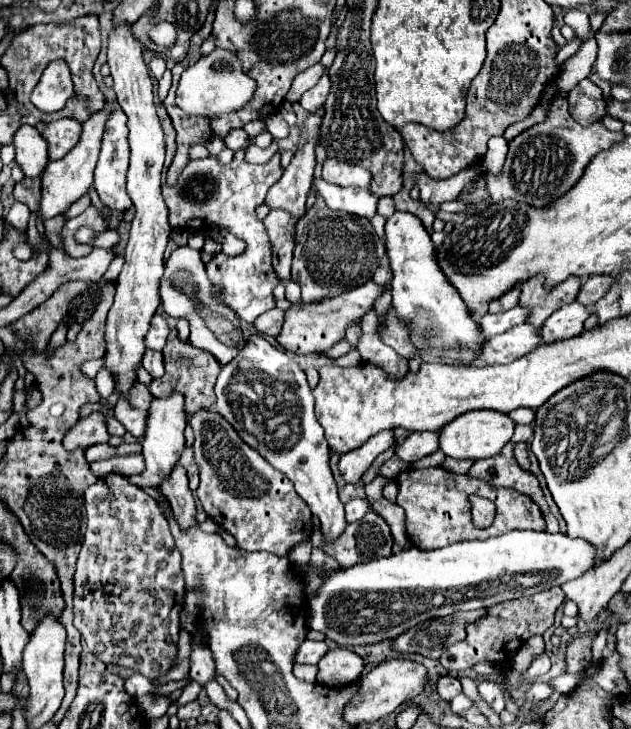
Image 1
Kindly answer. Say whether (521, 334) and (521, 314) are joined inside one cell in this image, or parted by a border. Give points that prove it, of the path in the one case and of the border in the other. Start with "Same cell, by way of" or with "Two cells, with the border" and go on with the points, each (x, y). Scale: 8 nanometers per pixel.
Two cells, with the border (485, 340), (490, 340), (492, 337), (508, 332), (508, 329), (511, 329), (516, 325), (520, 325), (520, 323), (526, 322)

